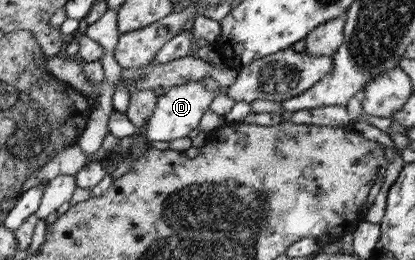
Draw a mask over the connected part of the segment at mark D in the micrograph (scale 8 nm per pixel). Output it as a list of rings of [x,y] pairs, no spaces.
[[[200,81],[183,83],[165,90],[165,94],[158,96],[157,104],[153,109],[151,118],[145,123],[145,134],[150,141],[160,140],[161,142],[171,142],[177,138],[185,138],[191,130],[198,127],[203,114],[209,110],[211,102],[215,96],[219,96],[221,90],[215,91],[207,89]]]

